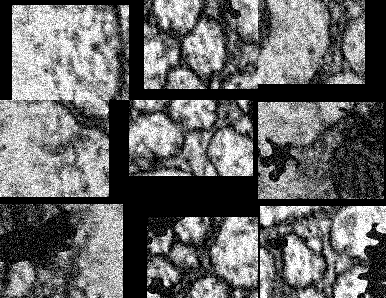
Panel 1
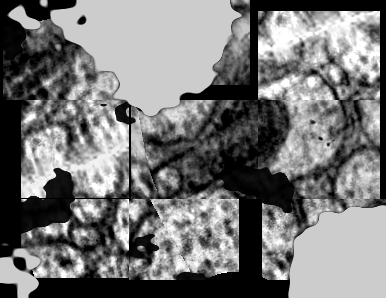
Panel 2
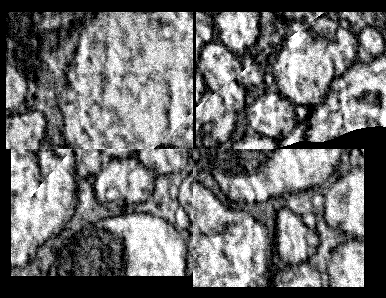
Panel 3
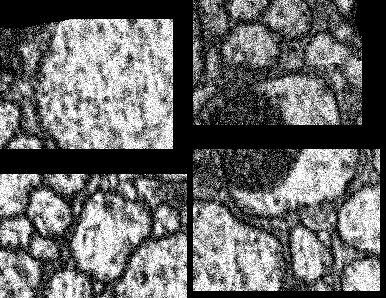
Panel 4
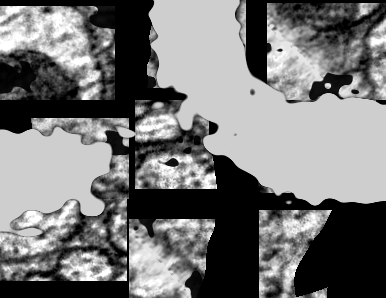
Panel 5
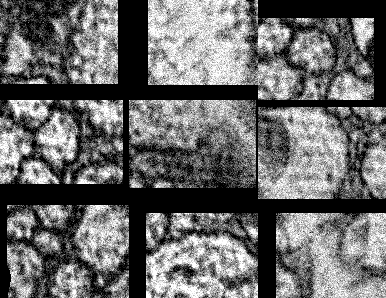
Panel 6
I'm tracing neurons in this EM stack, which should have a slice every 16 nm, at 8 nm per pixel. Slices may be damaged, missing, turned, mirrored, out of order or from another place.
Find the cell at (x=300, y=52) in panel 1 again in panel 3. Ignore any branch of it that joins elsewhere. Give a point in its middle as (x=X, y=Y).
(x=156, y=260)

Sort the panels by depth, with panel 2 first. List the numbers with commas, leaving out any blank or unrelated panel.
2, 4, 5, 3, 6, 1

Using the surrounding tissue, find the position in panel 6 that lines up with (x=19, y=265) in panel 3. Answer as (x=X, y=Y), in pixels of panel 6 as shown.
(x=189, y=150)

